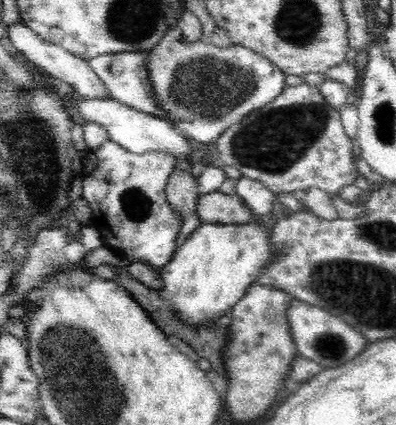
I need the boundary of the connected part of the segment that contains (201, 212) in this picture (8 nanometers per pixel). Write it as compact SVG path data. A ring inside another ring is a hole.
M222 191L198 194L196 215L202 223L245 224L252 218L250 209L244 206L237 193L229 195Z

